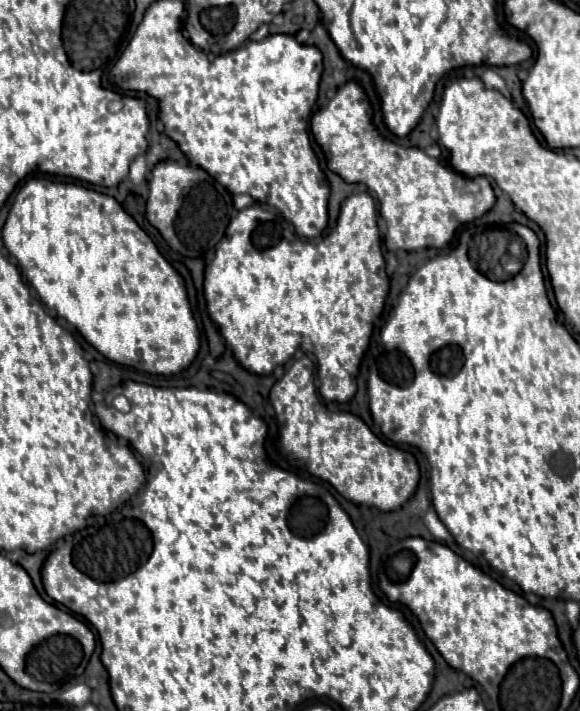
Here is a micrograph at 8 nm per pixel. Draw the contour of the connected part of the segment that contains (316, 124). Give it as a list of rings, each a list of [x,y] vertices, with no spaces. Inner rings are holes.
[[[348,82],[344,88],[348,88],[348,90],[338,90],[336,96],[328,102],[328,106],[312,116],[312,132],[314,132],[316,140],[322,144],[324,152],[326,152],[328,168],[332,172],[338,172],[346,182],[364,182],[378,196],[380,214],[388,222],[388,230],[384,234],[388,250],[444,248],[450,244],[450,240],[460,224],[480,218],[494,206],[496,196],[494,196],[494,190],[486,176],[466,178],[460,172],[456,172],[454,168],[440,164],[436,158],[430,158],[420,148],[412,148],[412,146],[404,148],[392,140],[384,138],[372,124],[370,102],[368,100],[352,102],[352,94],[366,94],[362,84]]]

